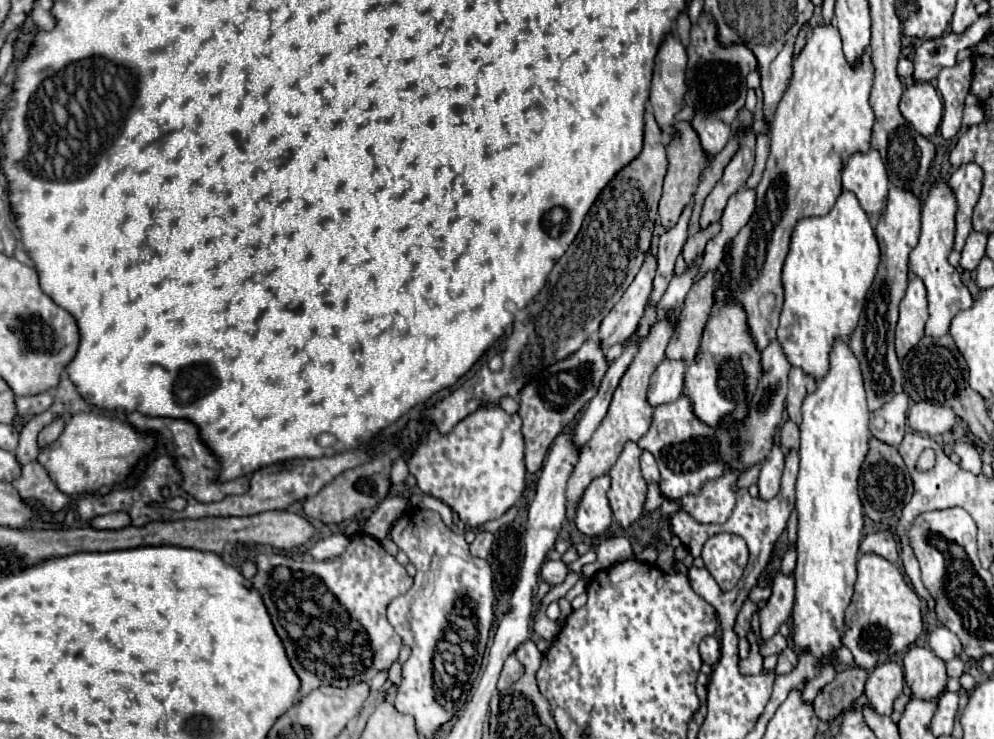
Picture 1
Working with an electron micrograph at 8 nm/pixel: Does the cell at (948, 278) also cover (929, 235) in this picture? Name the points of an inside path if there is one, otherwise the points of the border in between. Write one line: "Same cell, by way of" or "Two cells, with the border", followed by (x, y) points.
Same cell, by way of (946, 277), (935, 236)

